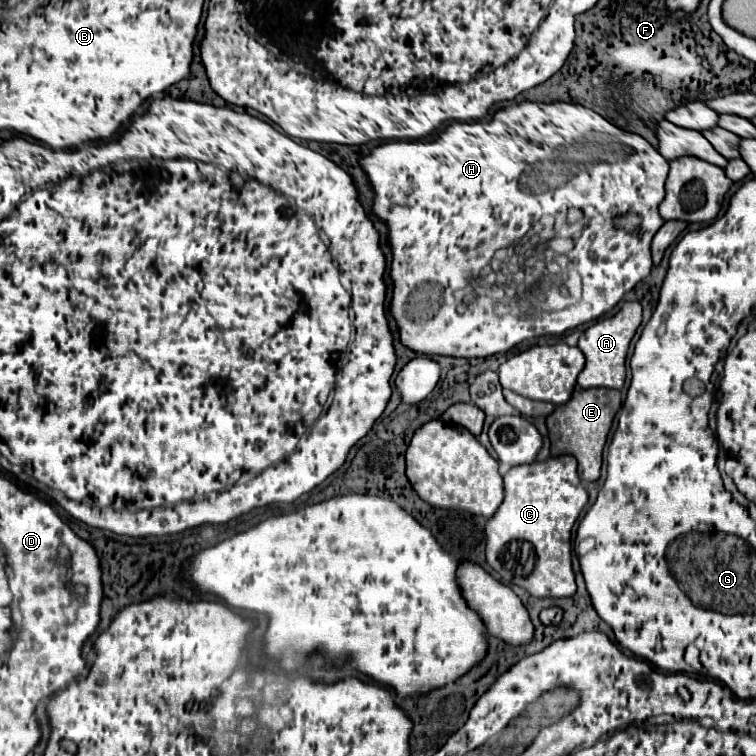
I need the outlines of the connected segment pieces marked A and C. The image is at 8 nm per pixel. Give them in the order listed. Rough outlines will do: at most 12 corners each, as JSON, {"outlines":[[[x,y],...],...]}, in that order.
{"outlines":[[[640,302],[592,324],[578,340],[582,388],[616,388],[642,322]],[[572,456],[512,466],[486,560],[538,598],[574,596]]]}

